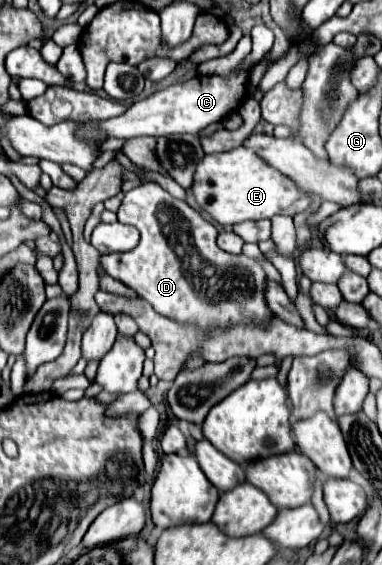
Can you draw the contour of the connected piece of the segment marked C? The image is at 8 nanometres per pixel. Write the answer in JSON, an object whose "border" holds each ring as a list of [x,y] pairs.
{"border":[[[256,25],[251,30],[252,49],[239,66],[229,76],[195,76],[193,80],[185,84],[175,84],[165,90],[157,90],[145,100],[135,102],[127,114],[121,114],[111,120],[99,120],[99,122],[85,122],[77,128],[77,138],[85,142],[101,144],[109,138],[131,138],[131,136],[169,136],[169,134],[193,134],[197,136],[201,130],[205,130],[211,124],[217,124],[237,112],[241,104],[247,100],[247,84],[249,84],[249,72],[253,64],[261,62],[265,54],[271,50],[274,43],[274,34],[268,27]]]}

